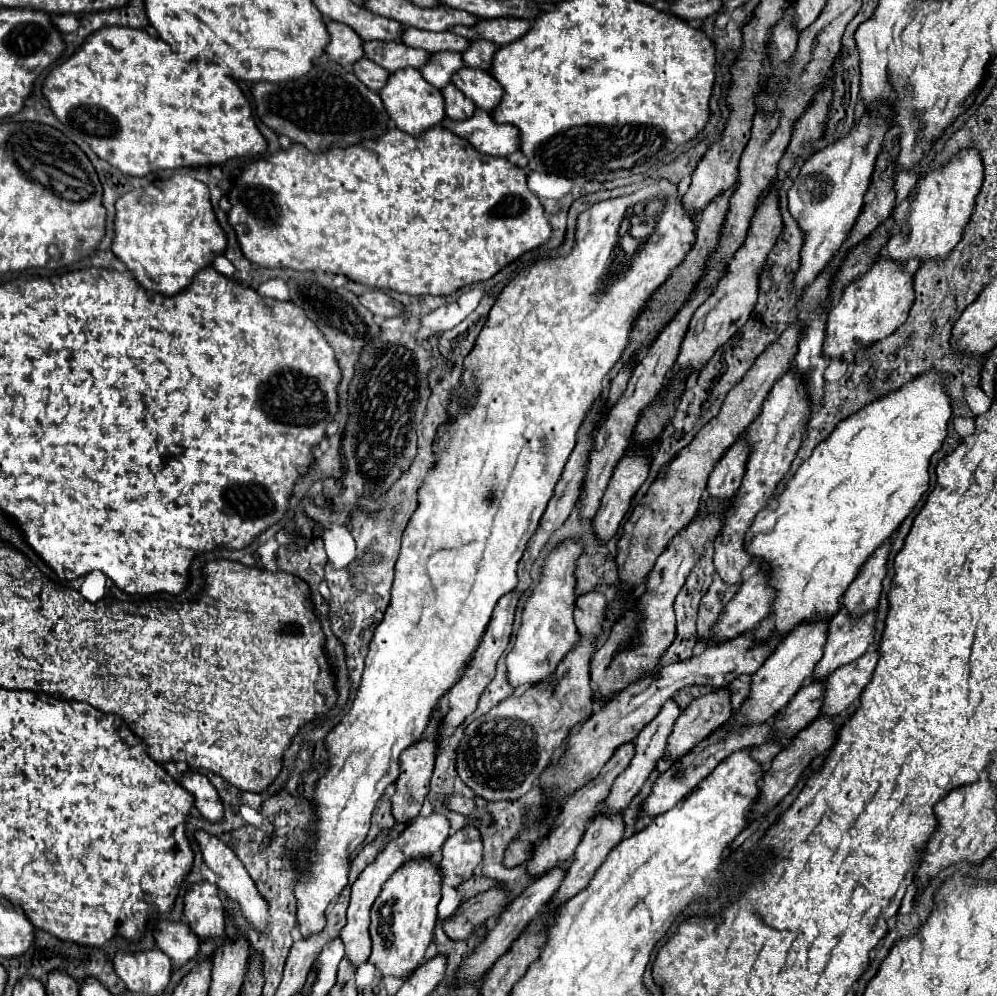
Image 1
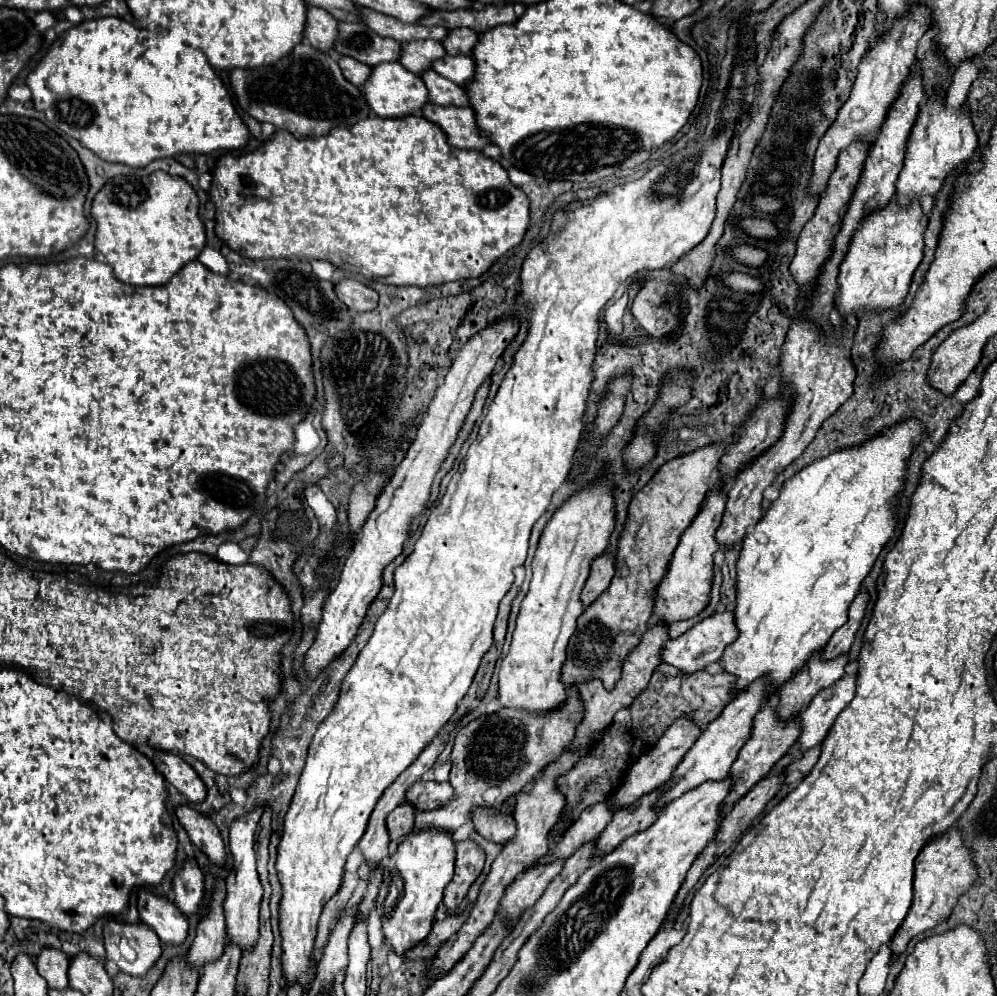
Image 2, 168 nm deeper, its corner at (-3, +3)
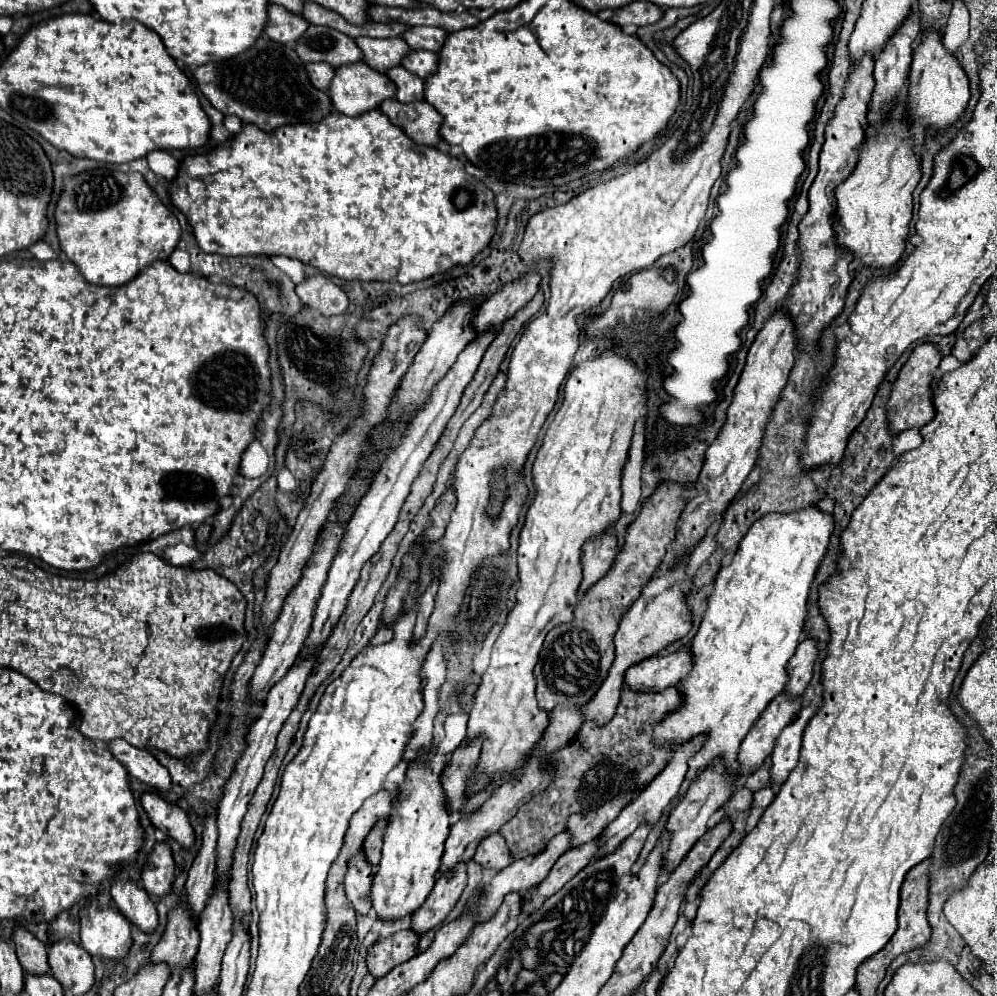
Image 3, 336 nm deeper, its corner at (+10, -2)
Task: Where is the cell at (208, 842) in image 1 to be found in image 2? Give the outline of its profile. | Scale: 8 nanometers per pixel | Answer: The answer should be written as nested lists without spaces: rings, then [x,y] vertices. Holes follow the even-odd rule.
[[[188,806],[178,808],[176,816],[178,816],[180,824],[186,828],[192,844],[196,848],[200,848],[214,864],[226,866],[228,854],[226,854],[226,846],[222,842],[222,836],[220,836],[220,830],[216,828],[216,824],[208,816],[200,814]]]

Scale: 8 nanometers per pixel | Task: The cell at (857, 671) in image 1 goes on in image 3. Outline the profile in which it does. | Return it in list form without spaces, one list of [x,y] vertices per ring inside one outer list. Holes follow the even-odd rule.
[[[803,707],[795,721],[791,721],[791,725],[787,725],[775,739],[775,749],[771,751],[771,785],[783,785],[791,769],[797,765],[803,729],[815,713],[817,707]]]

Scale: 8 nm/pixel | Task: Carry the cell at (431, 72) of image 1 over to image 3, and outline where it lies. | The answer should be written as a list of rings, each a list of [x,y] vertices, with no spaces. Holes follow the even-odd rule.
[[[357,37],[355,43],[359,43],[363,61],[379,73],[385,73],[387,69],[399,65],[401,59],[411,51],[401,37],[387,37],[387,39]]]

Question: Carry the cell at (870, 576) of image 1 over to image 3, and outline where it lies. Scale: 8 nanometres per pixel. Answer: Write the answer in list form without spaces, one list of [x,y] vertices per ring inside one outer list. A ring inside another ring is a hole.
[[[805,639],[799,643],[795,657],[791,657],[791,665],[787,665],[787,689],[783,689],[789,697],[797,697],[805,691],[811,675],[813,675],[813,661],[817,657],[817,643],[813,639]]]

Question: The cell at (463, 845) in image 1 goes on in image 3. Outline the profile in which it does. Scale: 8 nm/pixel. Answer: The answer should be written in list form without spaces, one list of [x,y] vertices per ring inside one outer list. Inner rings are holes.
[[[463,863],[457,865],[457,869],[449,871],[447,875],[439,877],[427,901],[411,915],[413,933],[423,935],[429,929],[441,925],[445,917],[451,913],[451,909],[455,907],[455,903],[459,901],[465,885],[467,885],[467,873]]]

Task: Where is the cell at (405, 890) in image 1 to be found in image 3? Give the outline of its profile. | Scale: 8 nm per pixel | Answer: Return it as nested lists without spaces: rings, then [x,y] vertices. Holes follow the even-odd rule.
[[[419,747],[419,751],[423,753],[417,753],[415,759],[407,761],[405,781],[399,783],[395,793],[393,809],[383,833],[383,857],[373,877],[371,903],[375,913],[383,919],[399,919],[421,907],[435,885],[443,843],[449,837],[447,797],[441,787],[447,755],[423,747]]]

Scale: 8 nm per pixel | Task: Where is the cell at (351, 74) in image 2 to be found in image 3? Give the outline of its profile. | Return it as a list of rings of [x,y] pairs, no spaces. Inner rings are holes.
[[[307,63],[305,69],[307,69],[311,85],[315,85],[315,89],[327,91],[327,87],[331,83],[331,75],[335,75],[335,69],[325,63]]]

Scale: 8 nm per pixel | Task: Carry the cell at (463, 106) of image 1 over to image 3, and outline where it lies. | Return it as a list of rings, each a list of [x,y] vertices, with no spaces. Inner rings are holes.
[[[395,67],[387,71],[387,77],[391,77],[391,81],[395,81],[397,93],[395,99],[401,103],[411,103],[411,101],[419,101],[423,99],[423,79],[419,79],[417,75],[409,73],[403,67]]]

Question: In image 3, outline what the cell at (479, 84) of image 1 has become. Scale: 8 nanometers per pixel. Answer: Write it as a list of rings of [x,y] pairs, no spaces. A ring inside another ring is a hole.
[[[423,49],[411,51],[407,59],[403,59],[403,65],[407,71],[419,75],[421,79],[425,79],[427,75],[431,75],[431,71],[437,69],[437,55],[435,53],[427,53]]]

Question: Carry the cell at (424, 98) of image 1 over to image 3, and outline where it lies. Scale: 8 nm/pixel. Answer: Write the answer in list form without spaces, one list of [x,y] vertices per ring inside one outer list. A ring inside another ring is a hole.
[[[359,61],[337,67],[327,93],[339,113],[355,117],[377,109],[381,101],[395,97],[395,83],[385,73]]]

